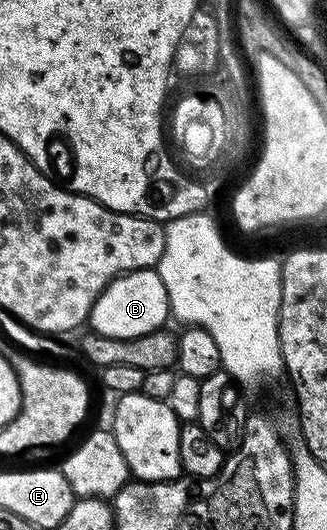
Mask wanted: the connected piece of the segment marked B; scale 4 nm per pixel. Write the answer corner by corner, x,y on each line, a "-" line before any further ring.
138,269
132,273
125,273
121,277
116,277
105,287
103,294
93,303
89,325
94,332
103,337
113,339
133,339
137,335
149,335
149,331
157,331
168,324
171,304
165,291
165,283
161,283
158,272
155,269

